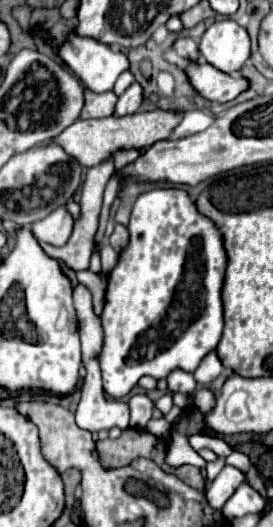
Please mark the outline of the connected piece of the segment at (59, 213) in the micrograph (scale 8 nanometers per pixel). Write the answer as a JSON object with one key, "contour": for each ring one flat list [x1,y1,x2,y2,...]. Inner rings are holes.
{"contour":[[58,207,48,217,32,223,30,231,32,235,36,235,38,241,44,241,54,247,62,247,68,241,72,227,74,227,74,219,70,217,70,213,64,207]]}

